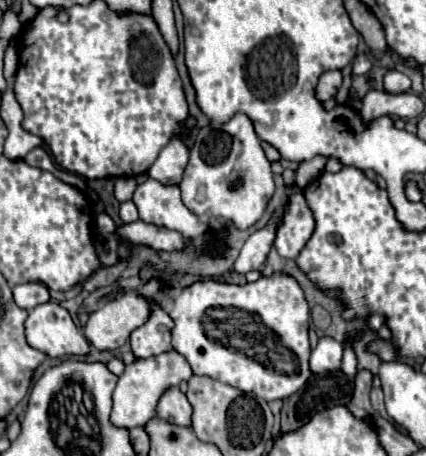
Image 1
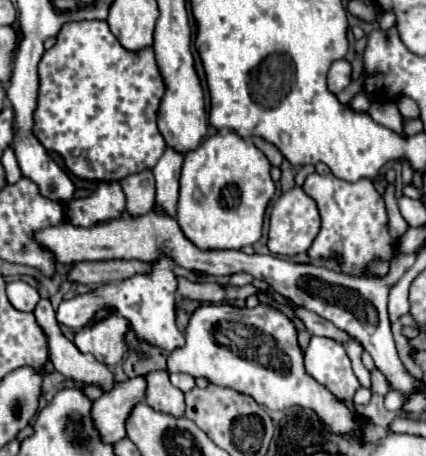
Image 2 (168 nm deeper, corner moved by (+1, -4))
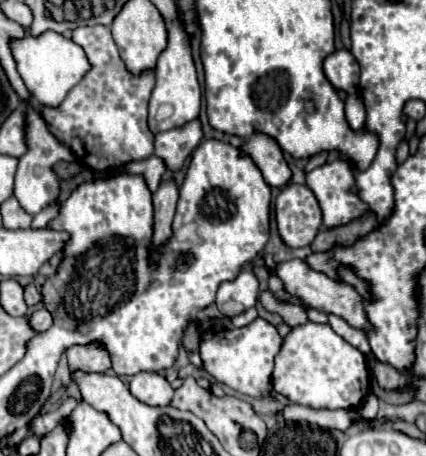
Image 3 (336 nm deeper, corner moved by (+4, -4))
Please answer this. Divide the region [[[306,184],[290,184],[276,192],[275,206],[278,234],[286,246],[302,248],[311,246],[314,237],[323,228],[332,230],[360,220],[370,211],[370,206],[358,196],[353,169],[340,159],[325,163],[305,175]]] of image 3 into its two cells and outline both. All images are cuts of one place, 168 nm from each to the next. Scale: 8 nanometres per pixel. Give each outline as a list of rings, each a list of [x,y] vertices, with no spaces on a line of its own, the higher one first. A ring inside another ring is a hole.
[[[335,159],[331,164],[325,163],[307,172],[305,178],[305,186],[312,190],[322,211],[323,229],[332,230],[339,226],[347,226],[371,211],[370,206],[358,196],[353,169],[346,162]]]
[[[287,183],[275,196],[278,234],[286,246],[311,246],[322,229],[322,211],[316,196],[308,186]]]

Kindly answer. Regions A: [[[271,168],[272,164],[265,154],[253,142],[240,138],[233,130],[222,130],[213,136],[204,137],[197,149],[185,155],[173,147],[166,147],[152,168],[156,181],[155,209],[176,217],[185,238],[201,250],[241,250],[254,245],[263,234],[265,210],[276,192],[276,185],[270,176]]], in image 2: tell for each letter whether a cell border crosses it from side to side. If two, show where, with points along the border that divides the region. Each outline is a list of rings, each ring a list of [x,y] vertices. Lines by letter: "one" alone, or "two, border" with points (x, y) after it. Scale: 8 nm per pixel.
A: two, border (184, 155), (180, 169), (179, 189), (175, 208), (176, 216)

